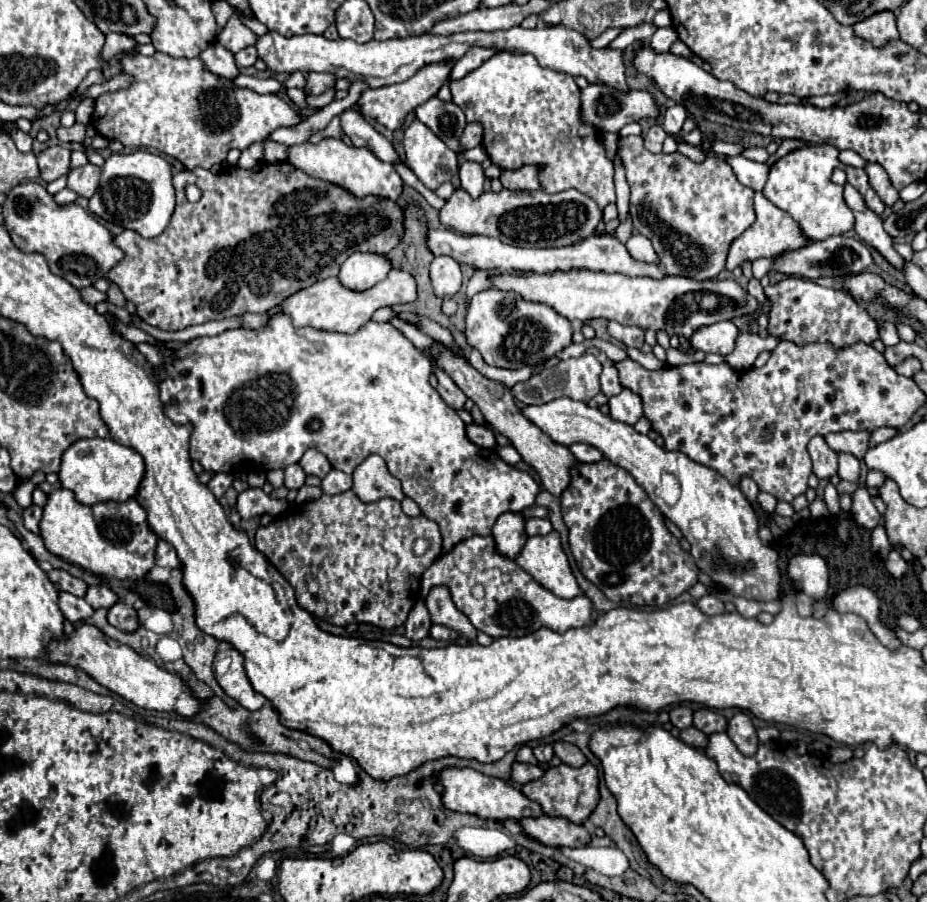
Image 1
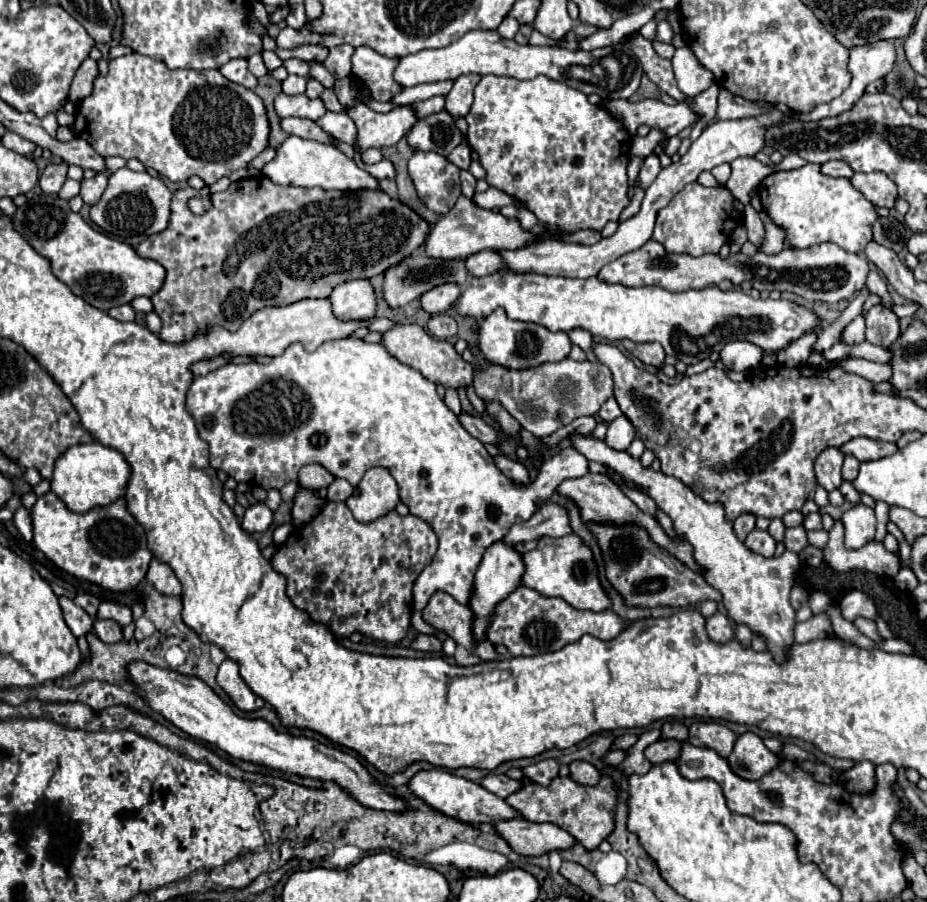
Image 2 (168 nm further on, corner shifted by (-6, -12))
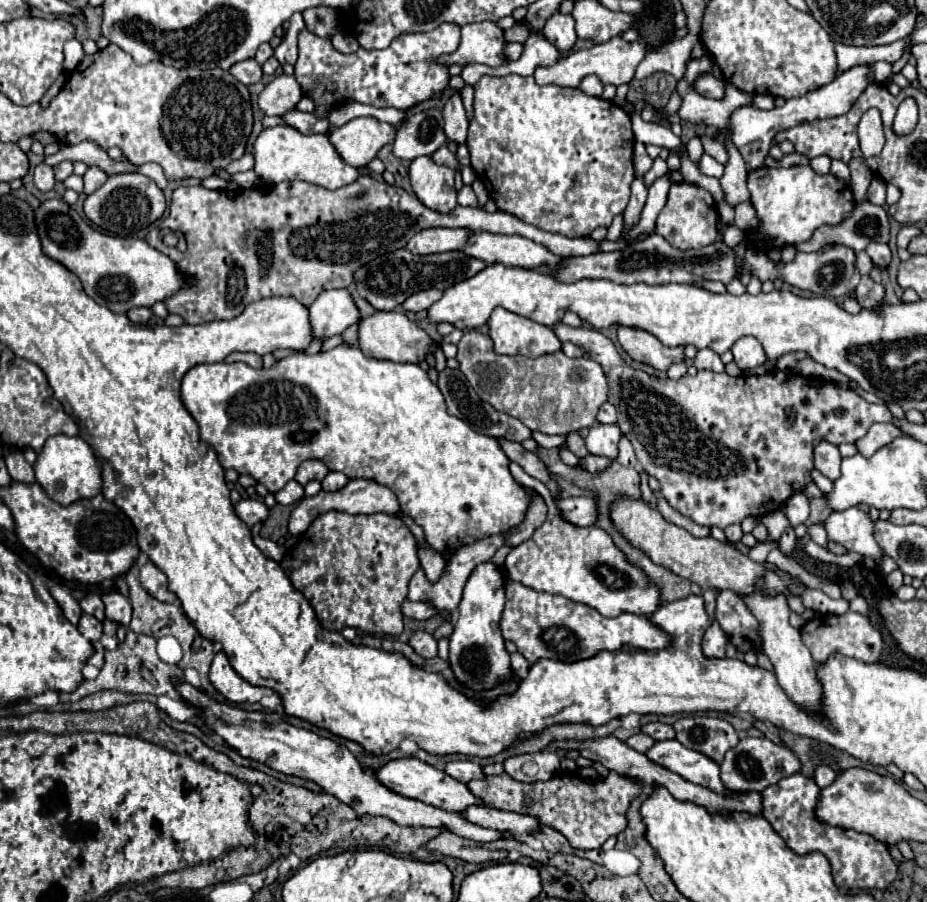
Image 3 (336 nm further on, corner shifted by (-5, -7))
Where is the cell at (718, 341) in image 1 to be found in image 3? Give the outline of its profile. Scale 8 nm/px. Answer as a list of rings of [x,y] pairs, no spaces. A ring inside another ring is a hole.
[[[752,337],[738,339],[736,345],[732,347],[732,353],[734,353],[734,363],[742,371],[756,369],[756,367],[766,363],[766,353],[764,353],[762,343],[758,339],[752,339]]]

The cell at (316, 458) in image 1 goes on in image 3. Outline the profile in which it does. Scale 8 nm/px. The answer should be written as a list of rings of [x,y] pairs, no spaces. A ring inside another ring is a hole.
[[[308,459],[308,461],[304,461],[304,463],[300,463],[300,467],[298,467],[298,473],[296,473],[296,481],[300,483],[300,485],[306,485],[308,481],[322,481],[326,475],[328,475],[328,467],[322,463],[322,461],[318,461],[318,459]]]

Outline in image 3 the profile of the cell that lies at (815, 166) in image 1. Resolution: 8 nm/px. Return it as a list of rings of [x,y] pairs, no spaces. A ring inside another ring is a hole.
[[[760,167],[756,171],[748,173],[748,189],[750,189],[750,203],[756,209],[756,217],[760,221],[758,227],[748,229],[746,241],[752,245],[752,249],[756,251],[770,251],[772,247],[782,249],[786,245],[796,245],[802,241],[808,241],[814,233],[814,229],[818,229],[820,225],[836,225],[842,219],[846,219],[852,209],[854,209],[854,197],[850,187],[836,179],[834,175],[816,175],[812,171],[812,167]]]

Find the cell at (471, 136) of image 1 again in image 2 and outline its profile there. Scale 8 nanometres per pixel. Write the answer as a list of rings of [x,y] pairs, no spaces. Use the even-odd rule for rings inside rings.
[[[459,144],[449,156],[447,156],[455,166],[459,166],[461,170],[467,170],[471,164],[471,148],[469,144]]]

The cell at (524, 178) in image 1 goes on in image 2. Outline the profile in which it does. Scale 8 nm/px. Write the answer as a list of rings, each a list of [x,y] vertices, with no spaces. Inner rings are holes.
[[[489,188],[489,190],[483,192],[483,194],[475,194],[475,196],[473,196],[473,202],[475,202],[477,206],[489,208],[489,210],[493,210],[493,208],[503,208],[503,206],[507,206],[507,204],[515,204],[515,206],[525,208],[525,204],[521,204],[521,200],[513,200],[513,196],[505,196],[505,192],[497,190],[497,188]]]

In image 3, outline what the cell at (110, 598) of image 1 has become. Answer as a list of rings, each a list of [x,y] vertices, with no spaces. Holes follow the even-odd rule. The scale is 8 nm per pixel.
[[[114,591],[114,593],[104,593],[102,601],[106,607],[106,619],[128,627],[130,617],[132,617],[132,605],[130,605],[128,597]]]

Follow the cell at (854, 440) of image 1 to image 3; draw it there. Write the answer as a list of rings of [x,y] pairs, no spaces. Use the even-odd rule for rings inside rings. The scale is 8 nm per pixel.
[[[874,423],[868,433],[856,441],[856,447],[858,447],[858,453],[862,453],[864,457],[870,457],[874,455],[880,447],[892,443],[896,437],[900,437],[902,431],[896,429],[892,423]]]

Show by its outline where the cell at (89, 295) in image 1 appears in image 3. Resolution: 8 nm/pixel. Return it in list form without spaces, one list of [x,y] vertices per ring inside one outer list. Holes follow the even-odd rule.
[[[142,307],[142,309],[132,309],[132,311],[128,311],[128,317],[130,317],[134,323],[148,323],[148,321],[152,319],[152,309],[146,309],[146,307]]]

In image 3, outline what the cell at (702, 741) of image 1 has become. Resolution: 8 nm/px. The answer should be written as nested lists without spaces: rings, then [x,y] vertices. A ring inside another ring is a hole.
[[[634,733],[634,735],[630,735],[626,739],[626,745],[636,749],[636,751],[640,751],[640,753],[644,753],[646,749],[650,749],[654,745],[654,741],[648,735],[644,735],[644,733]]]

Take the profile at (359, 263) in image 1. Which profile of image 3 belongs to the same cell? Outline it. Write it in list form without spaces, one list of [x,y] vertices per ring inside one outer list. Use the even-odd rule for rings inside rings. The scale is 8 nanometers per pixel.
[[[330,289],[318,295],[318,299],[310,305],[310,327],[312,327],[312,337],[314,339],[330,339],[332,335],[340,335],[344,329],[354,325],[360,319],[358,307],[354,305],[350,293],[346,289]]]

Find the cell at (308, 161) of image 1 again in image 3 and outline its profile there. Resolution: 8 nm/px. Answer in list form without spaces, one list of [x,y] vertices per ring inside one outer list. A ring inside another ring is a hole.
[[[284,125],[264,129],[254,141],[252,155],[256,175],[268,183],[300,179],[326,189],[338,189],[354,183],[360,175],[358,169],[340,159],[340,155],[336,153],[334,145],[326,135],[302,135],[300,131]]]

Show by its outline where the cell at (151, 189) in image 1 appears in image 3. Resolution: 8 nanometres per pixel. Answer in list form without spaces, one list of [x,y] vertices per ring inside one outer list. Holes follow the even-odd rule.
[[[142,173],[110,175],[108,181],[96,193],[88,195],[84,201],[84,215],[100,229],[118,237],[136,235],[140,229],[150,227],[164,215],[164,209],[166,209],[164,193],[150,177]]]

